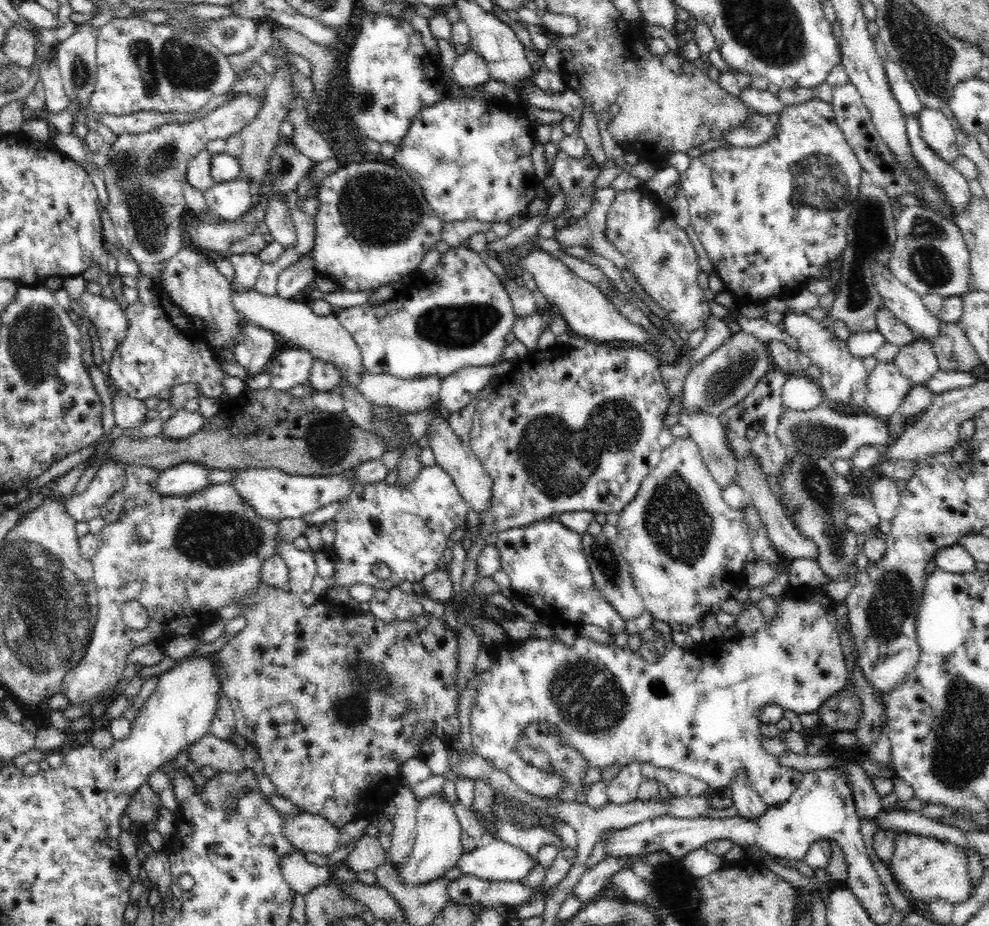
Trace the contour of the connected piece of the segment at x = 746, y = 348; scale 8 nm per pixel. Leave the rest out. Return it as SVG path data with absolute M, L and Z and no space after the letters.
M735 327L734 332L722 343L722 346L712 354L708 354L700 364L693 366L686 374L681 392L681 414L701 410L718 417L719 414L740 402L772 368L774 364L769 358L767 343Z

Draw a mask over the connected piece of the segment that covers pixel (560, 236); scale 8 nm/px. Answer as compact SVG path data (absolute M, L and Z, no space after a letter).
M612 185L596 190L590 212L572 226L556 228L553 238L565 247L590 245L594 252L611 260L618 269L627 270L632 275L628 260L616 250L605 233L607 212L616 193Z

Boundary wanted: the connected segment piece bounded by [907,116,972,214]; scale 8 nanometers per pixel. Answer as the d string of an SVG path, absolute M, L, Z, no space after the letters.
M912 116L907 120L907 136L913 156L920 161L928 177L944 191L944 199L950 203L954 214L961 213L972 197L966 178L945 163L924 141L921 136L919 116Z

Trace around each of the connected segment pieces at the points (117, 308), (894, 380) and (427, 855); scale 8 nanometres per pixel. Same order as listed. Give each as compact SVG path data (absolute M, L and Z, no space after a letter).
M87 290L82 292L79 301L85 314L96 327L103 362L107 366L113 350L123 342L129 327L125 306L119 304L114 298L104 298L99 294L91 294Z
M877 363L867 376L864 411L888 419L894 414L914 384L896 363Z
M442 791L423 798L419 802L417 813L417 835L408 860L396 868L400 879L408 884L428 884L432 880L444 877L444 873L456 866L457 860L463 855L462 830L458 815L452 803L442 797Z

